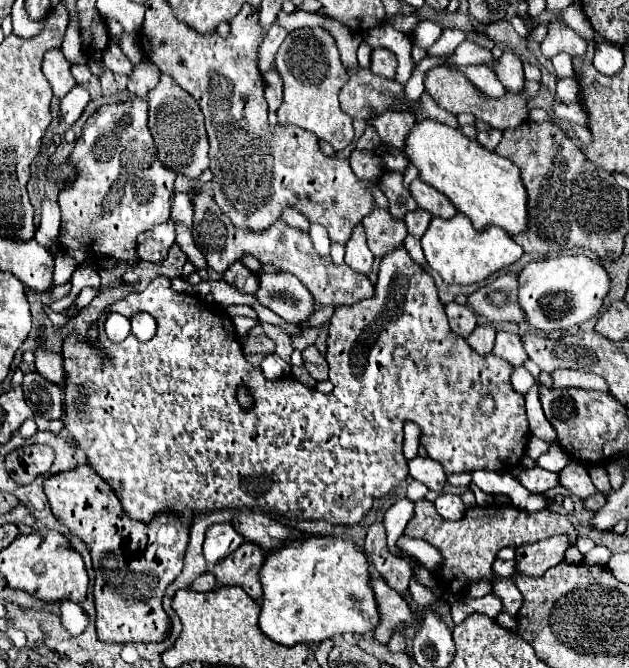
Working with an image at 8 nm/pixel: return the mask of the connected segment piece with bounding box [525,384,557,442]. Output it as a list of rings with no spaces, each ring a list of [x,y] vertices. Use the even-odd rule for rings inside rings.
[[[533,384],[529,388],[529,392],[525,394],[525,400],[527,400],[527,420],[529,420],[529,430],[531,430],[531,436],[537,436],[537,438],[543,438],[543,440],[551,440],[555,442],[557,436],[555,436],[555,430],[553,426],[549,426],[545,414],[543,414],[543,408],[541,408],[541,402],[537,398],[537,386]]]

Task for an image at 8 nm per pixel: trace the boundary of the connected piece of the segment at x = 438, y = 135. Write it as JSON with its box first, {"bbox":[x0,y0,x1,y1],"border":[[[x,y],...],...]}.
{"bbox":[405,120,527,236],"border":[[[423,120],[413,126],[405,142],[405,152],[409,162],[419,168],[419,178],[443,192],[455,204],[455,208],[473,222],[475,230],[483,232],[487,226],[499,226],[511,236],[527,232],[527,190],[523,186],[519,168],[515,168],[507,158],[501,158],[497,152],[487,152],[479,142],[469,140],[459,128],[449,128],[435,120]]]}

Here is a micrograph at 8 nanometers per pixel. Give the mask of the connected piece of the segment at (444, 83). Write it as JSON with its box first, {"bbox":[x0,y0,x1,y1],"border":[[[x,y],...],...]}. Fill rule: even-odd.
{"bbox":[425,66,539,130],"border":[[[437,66],[431,68],[425,74],[425,92],[447,112],[451,114],[461,114],[461,112],[471,112],[477,120],[489,124],[491,128],[497,130],[505,130],[505,128],[515,128],[521,122],[527,120],[527,100],[531,96],[535,96],[539,90],[539,82],[525,82],[523,92],[511,92],[507,90],[507,94],[503,98],[491,98],[487,94],[483,94],[481,90],[477,90],[467,78],[465,74],[461,74],[457,68],[449,68],[449,66]]]}

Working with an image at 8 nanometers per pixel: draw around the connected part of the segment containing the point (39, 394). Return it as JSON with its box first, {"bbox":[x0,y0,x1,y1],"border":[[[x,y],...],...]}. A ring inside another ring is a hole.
{"bbox":[23,372,63,420],"border":[[[29,372],[23,378],[27,406],[45,420],[63,418],[63,390],[47,382],[39,372]]]}

